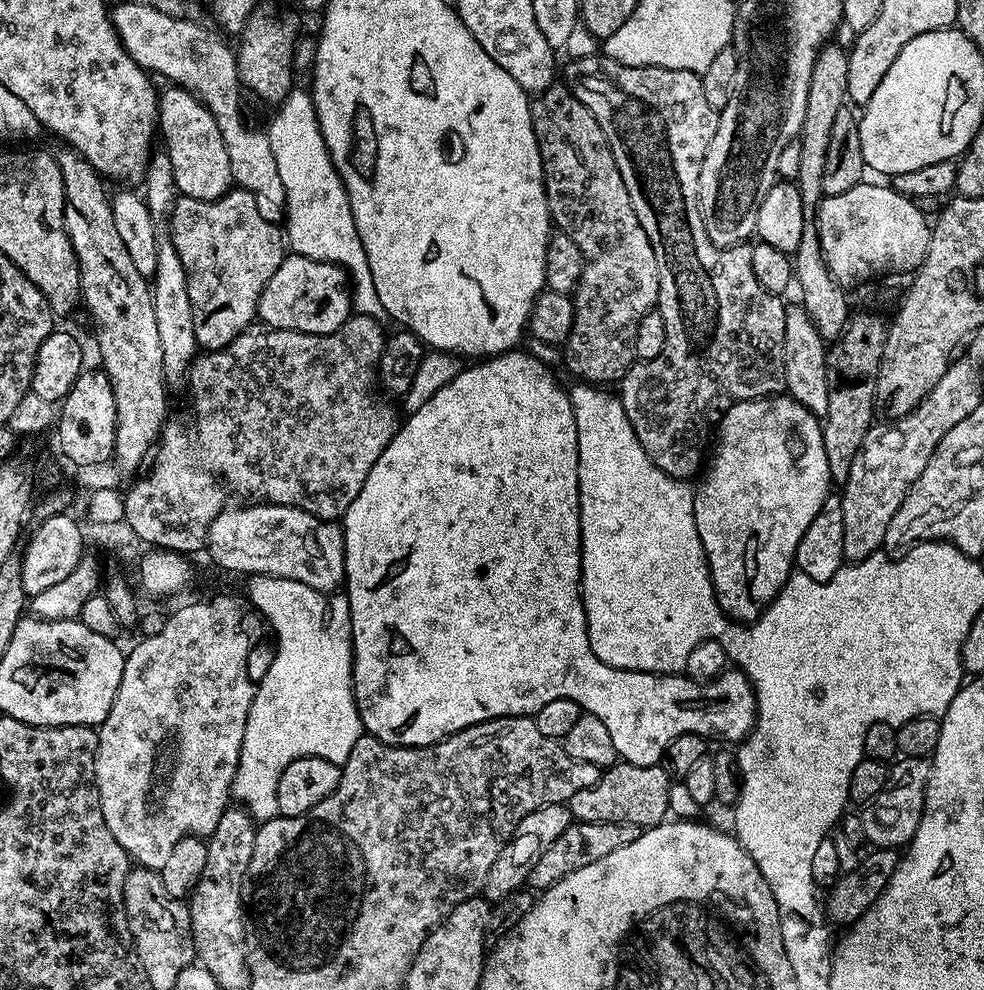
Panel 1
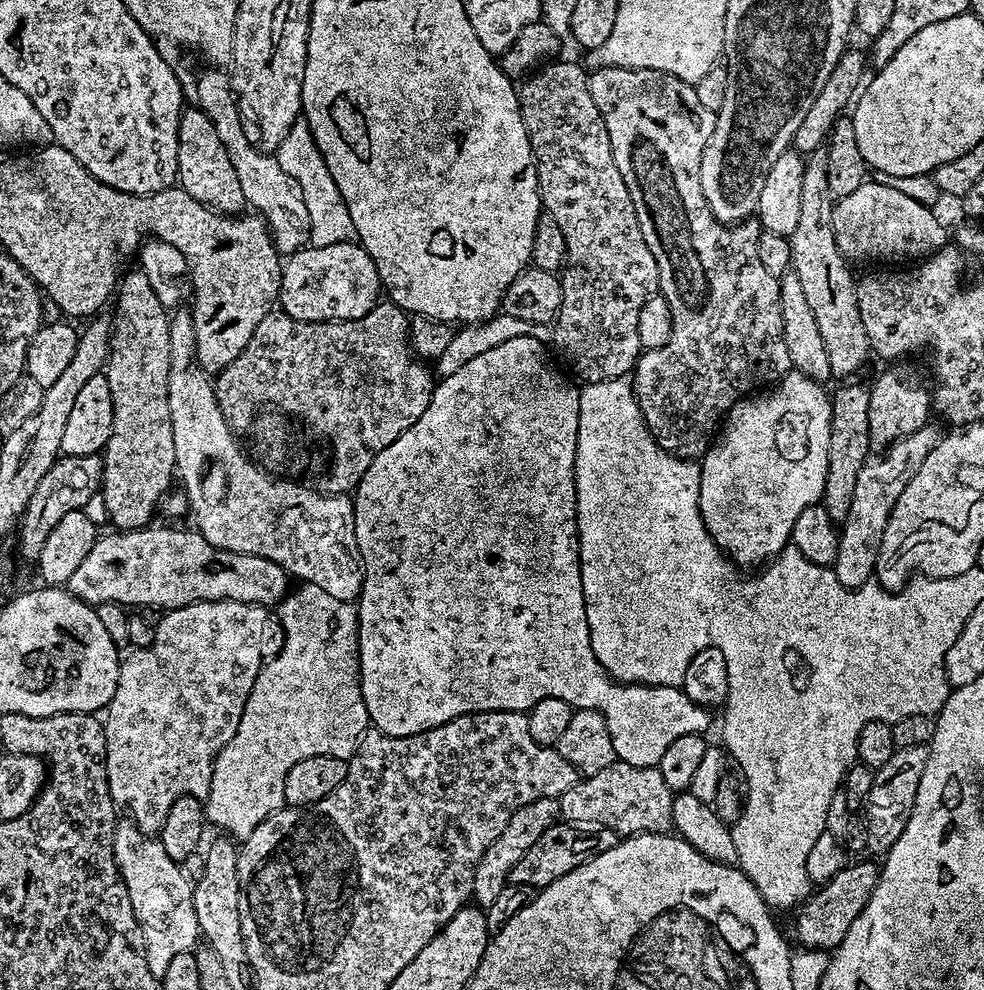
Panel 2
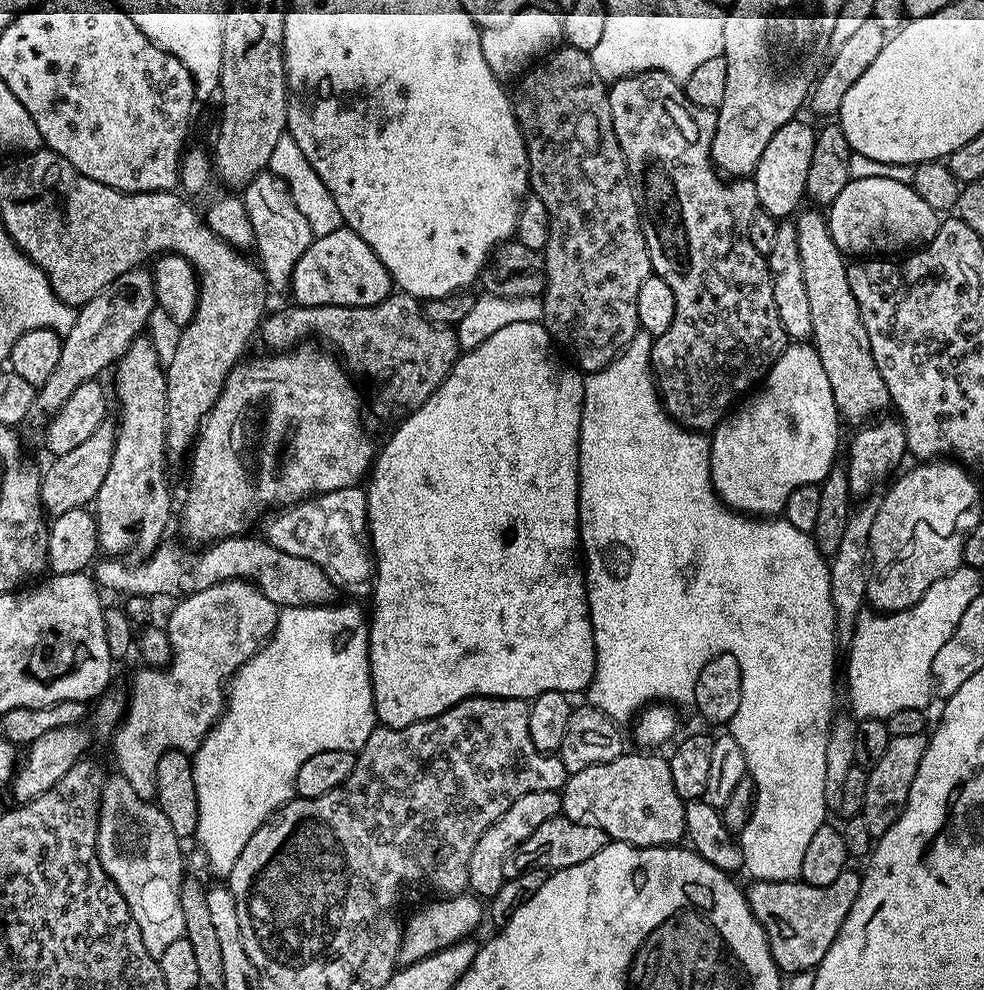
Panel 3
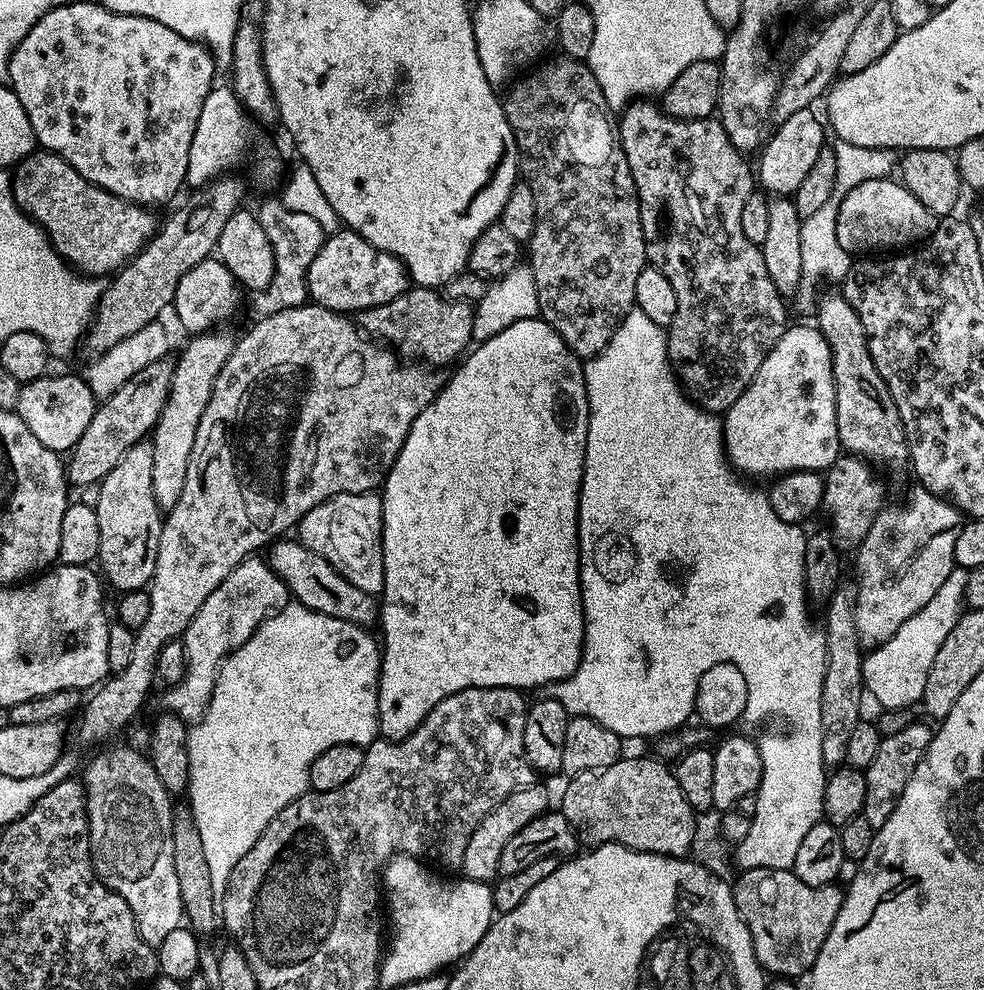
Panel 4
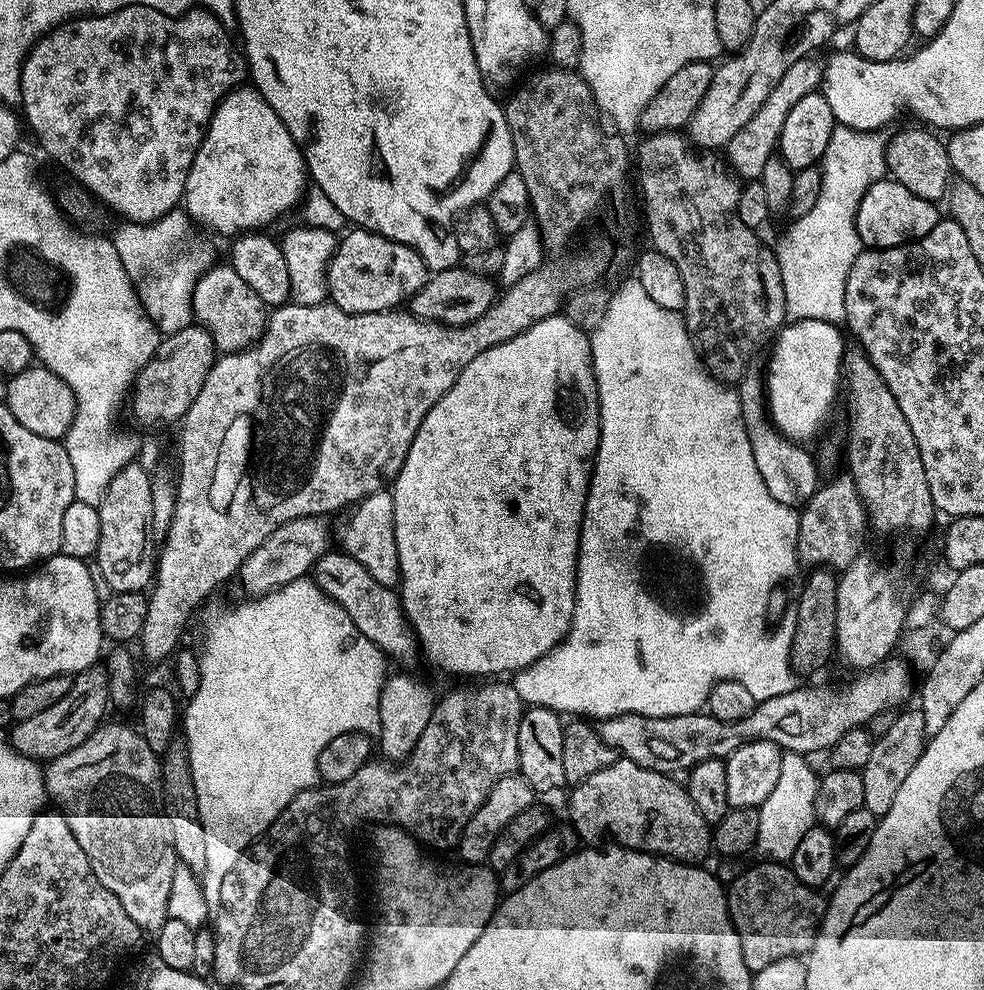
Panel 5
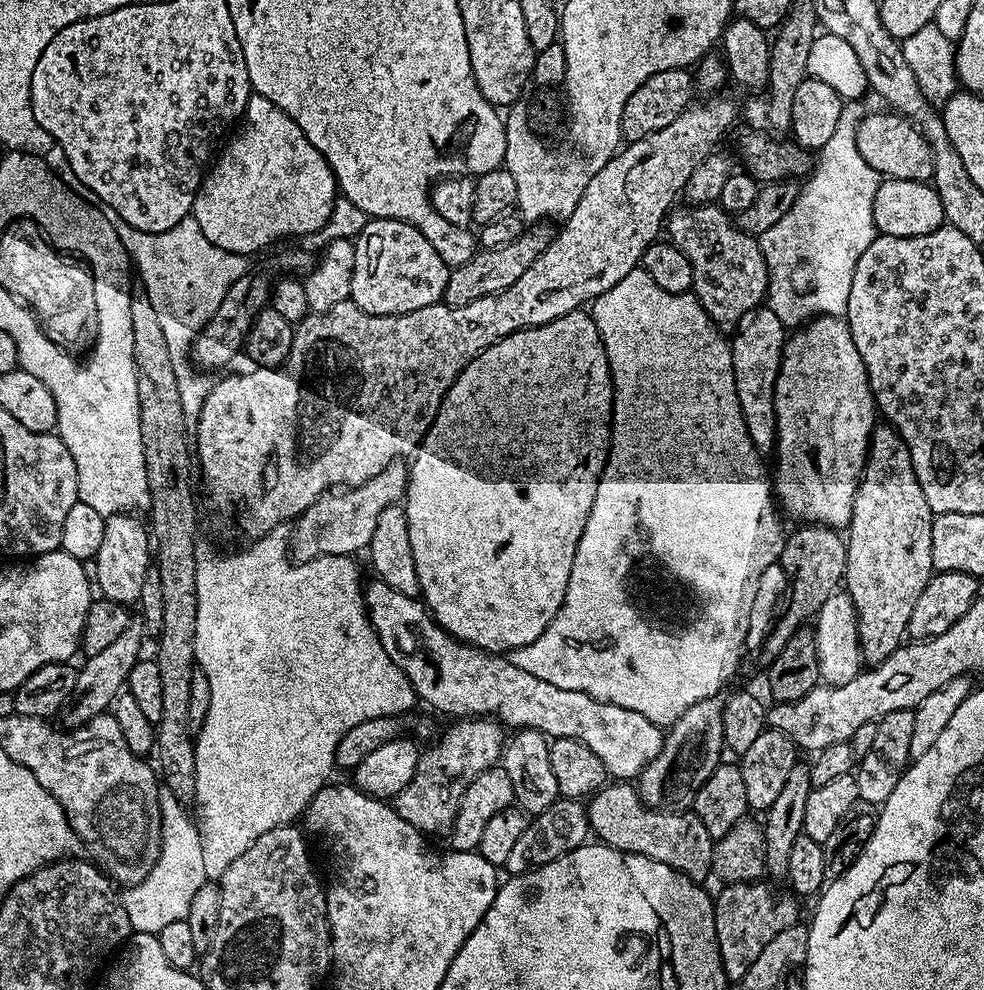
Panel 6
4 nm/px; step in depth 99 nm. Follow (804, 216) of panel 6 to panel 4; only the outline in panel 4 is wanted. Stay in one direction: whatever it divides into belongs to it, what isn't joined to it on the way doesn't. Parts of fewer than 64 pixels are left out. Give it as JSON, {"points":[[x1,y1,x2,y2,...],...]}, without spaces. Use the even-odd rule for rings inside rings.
{"points":[[837,141,833,148,837,159,834,190,825,205,817,213,805,217,801,226,802,270,799,286,792,297,793,311,808,315,815,311,820,296,820,282,826,278,841,281,849,272,852,261,851,253,847,252,837,240,837,214,845,194,862,182,887,179,893,175,899,163,899,155,892,148,854,146,853,143]]}

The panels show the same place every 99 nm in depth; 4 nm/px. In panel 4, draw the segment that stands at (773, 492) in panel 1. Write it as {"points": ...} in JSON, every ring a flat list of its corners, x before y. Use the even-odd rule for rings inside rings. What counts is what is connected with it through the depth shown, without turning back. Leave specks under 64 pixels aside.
{"points":[[811,323,795,324,785,328,782,338,774,342,762,366,758,366,758,374,754,374,750,386,746,386,744,393,722,416,724,451,728,453,732,467,748,478,779,478,785,473,798,471,823,473,842,455,836,421,836,387,830,346,819,327]]}

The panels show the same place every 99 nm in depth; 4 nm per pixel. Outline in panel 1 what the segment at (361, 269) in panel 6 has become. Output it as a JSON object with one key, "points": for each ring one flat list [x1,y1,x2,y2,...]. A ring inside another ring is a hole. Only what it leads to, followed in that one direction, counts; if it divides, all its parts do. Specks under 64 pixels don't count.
{"points":[[295,254,285,255,270,282,266,282,256,310,259,319,269,328,298,330,306,334,334,334,334,330,342,327,354,312,350,277,336,264]]}

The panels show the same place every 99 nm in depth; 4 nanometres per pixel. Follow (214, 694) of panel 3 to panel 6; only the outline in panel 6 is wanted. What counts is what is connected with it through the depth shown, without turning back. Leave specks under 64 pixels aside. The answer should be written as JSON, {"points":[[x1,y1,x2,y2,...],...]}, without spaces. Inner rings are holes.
{"points":[[403,459,394,461,382,474,370,478,368,482,362,482,353,488,343,490,329,490,323,492,313,504,296,517,294,527,290,532,290,552,297,561,313,560,319,556,352,556,356,552,363,553,369,542,374,538,374,526,378,526,378,517,386,506,394,506,405,499,408,491,409,465]]}

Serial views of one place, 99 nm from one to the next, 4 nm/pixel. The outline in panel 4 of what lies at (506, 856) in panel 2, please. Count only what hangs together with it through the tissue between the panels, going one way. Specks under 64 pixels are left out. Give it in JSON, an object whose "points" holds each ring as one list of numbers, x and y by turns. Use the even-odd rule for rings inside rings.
{"points":[[539,782,527,784,525,788,517,788,498,807,490,810,490,814,486,814,486,818,482,818,482,822,478,822,474,834,470,834,466,854,462,854,459,871,467,879,477,880,483,884,495,881,500,871,502,849,505,848,506,842,510,842,510,838,514,838,514,834,518,834,518,830,522,830,522,826,534,822,534,818,549,811,549,808,548,792]]}

